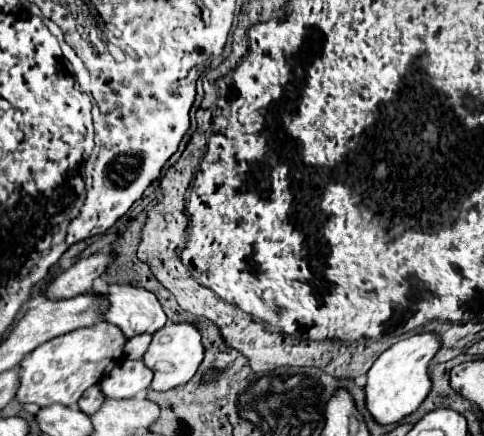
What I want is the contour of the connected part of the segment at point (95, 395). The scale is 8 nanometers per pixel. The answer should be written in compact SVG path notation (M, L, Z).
M90 387L88 391L84 391L84 395L80 397L80 401L78 401L78 407L84 411L84 413L88 413L88 415L94 415L96 413L96 409L100 409L102 407L102 403L104 403L104 393L100 391L100 387Z

